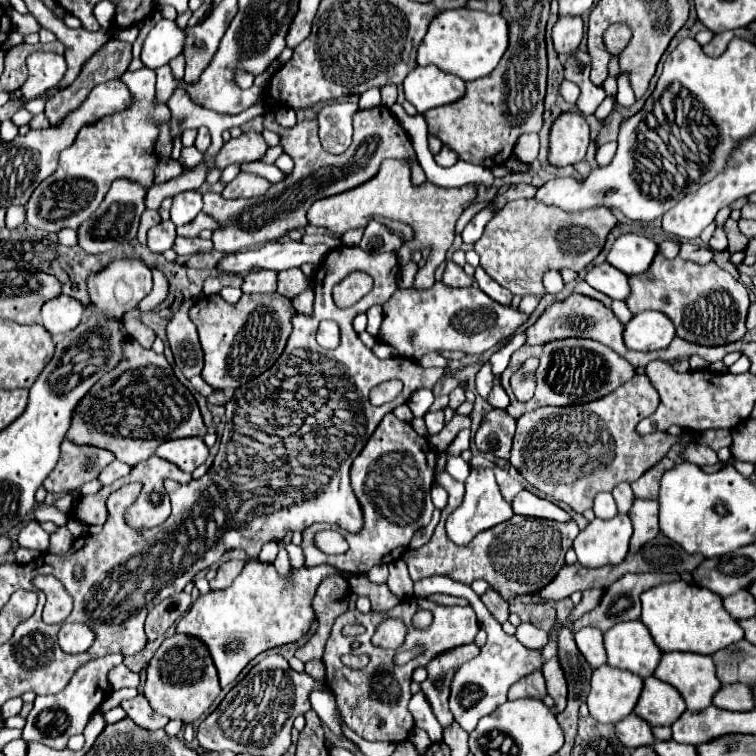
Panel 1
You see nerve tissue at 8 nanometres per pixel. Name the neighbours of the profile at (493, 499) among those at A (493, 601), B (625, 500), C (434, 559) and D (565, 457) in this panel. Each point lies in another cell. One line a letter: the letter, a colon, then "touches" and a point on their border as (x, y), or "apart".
A: apart
B: apart
C: touches (477, 533)
D: apart

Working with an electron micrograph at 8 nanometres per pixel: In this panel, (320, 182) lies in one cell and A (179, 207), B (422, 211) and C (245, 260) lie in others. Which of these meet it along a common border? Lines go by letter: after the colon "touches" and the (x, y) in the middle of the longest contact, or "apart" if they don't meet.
A: touches (202, 202)
B: touches (366, 181)
C: touches (251, 248)

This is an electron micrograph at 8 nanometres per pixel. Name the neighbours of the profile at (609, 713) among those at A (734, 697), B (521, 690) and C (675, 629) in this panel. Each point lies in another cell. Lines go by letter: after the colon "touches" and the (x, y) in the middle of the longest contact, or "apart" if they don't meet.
A: apart
B: apart
C: apart

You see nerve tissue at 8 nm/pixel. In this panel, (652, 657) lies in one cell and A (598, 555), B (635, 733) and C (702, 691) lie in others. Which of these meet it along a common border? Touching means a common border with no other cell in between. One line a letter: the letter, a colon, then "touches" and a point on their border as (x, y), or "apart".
A: apart
B: apart
C: touches (658, 664)

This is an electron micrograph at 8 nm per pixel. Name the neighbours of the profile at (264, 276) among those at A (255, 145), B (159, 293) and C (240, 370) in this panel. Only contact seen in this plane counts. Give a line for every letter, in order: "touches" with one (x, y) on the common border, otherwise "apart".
A: apart
B: apart
C: touches (259, 292)

